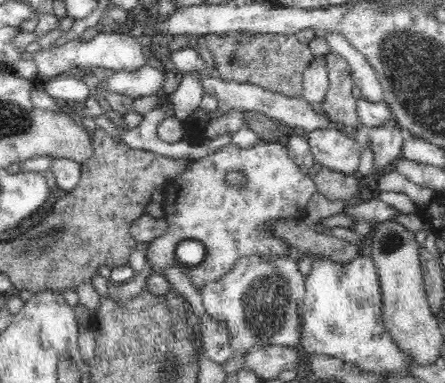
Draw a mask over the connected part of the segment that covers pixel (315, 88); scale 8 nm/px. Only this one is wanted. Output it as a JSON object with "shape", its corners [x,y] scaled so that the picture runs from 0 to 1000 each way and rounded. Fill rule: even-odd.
{"shape":[[[708,149],[685,178],[681,193],[679,256],[701,277],[712,277],[739,230],[739,183],[735,149]]]}

